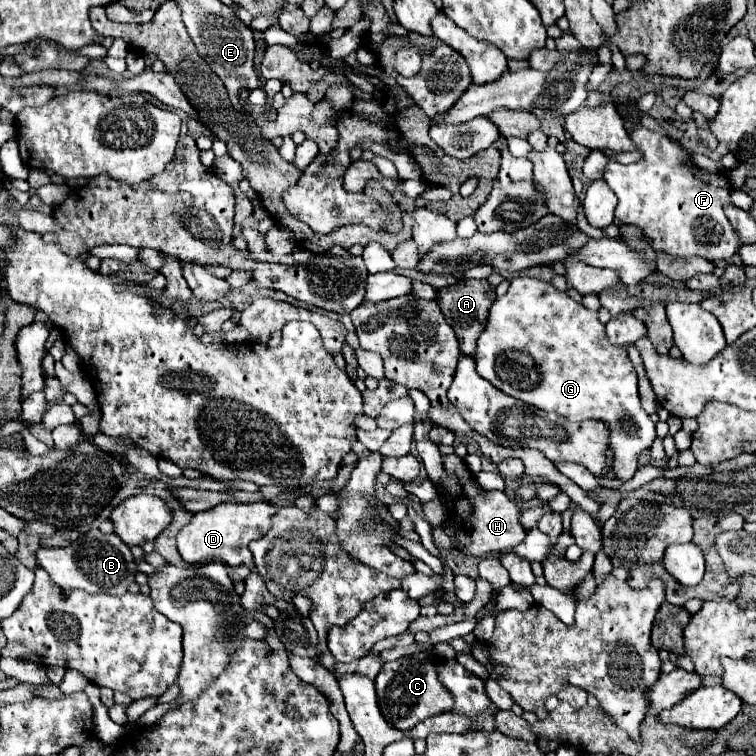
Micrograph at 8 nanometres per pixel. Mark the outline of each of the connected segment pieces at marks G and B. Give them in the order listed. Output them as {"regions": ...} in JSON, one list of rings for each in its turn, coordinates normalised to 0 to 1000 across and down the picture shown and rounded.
{"regions":[[[[680,368],[675,373],[675,381],[667,392],[661,392],[651,407],[648,407],[648,418],[646,418],[646,434],[640,437],[640,442],[635,442],[632,447],[632,463],[630,463],[630,492],[643,500],[646,505],[651,505],[659,516],[664,516],[672,524],[680,524],[696,534],[704,534],[720,545],[738,545],[751,556],[775,556],[775,553],[791,553],[796,556],[804,569],[807,569],[807,598],[810,598],[810,619],[815,624],[815,630],[820,635],[833,635],[844,619],[844,603],[847,598],[857,595],[868,579],[868,566],[865,558],[860,556],[860,550],[849,542],[847,537],[847,526],[844,526],[844,505],[841,505],[841,489],[831,474],[831,458],[810,458],[802,439],[799,439],[799,429],[791,423],[791,413],[778,410],[775,405],[770,405],[767,399],[759,399],[749,386],[738,386],[733,378],[728,378],[725,373],[709,370],[709,368]]],[[[119,701],[116,709],[106,709],[87,725],[50,725],[48,743],[56,749],[66,765],[82,778],[106,778],[122,786],[140,783],[159,788],[177,770],[180,746],[172,725],[153,706],[135,706],[132,701]]]]}

